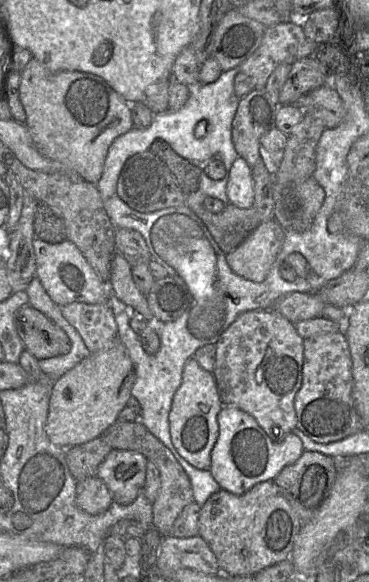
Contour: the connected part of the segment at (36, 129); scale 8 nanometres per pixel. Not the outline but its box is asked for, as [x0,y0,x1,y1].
[20,59,132,184]

